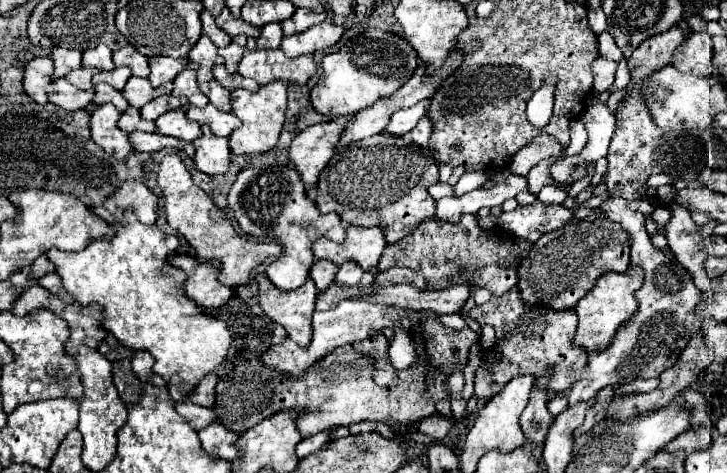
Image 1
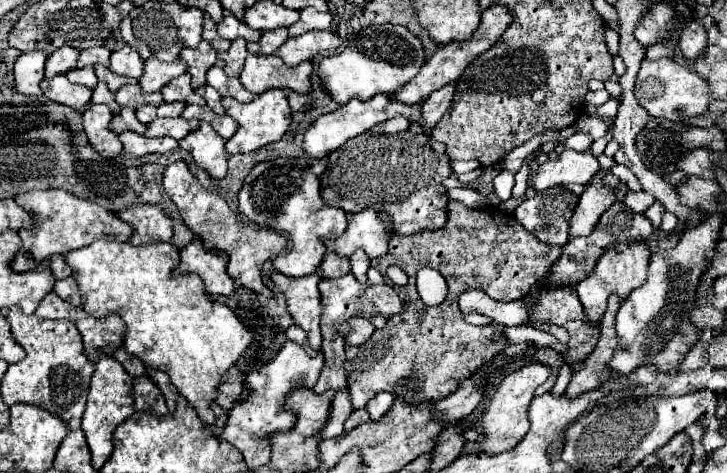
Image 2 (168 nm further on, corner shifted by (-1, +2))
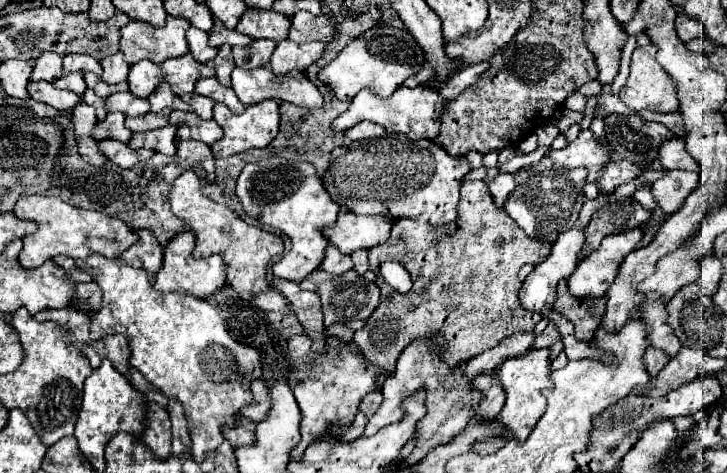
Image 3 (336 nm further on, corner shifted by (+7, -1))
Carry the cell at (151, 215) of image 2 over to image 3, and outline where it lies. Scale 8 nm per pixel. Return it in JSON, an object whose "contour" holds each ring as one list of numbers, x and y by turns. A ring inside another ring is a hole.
{"contour":[[137,229,137,235,139,241,131,245,121,257,133,267,143,267,151,275,155,275,163,263,163,247,159,245,157,237,149,229]]}

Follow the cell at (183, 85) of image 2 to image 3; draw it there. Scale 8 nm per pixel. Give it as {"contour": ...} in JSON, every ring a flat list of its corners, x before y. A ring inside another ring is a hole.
{"contour":[[161,83,151,95,149,95,149,103,151,103,151,111,157,113,165,107,171,107,171,109,181,109,181,111,193,111,193,107,189,103,185,103,179,95,175,95,171,91,171,85,169,83]]}

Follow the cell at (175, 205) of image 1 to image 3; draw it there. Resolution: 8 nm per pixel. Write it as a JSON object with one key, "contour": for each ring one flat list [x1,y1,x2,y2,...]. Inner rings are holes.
{"contour":[[193,171,181,173,169,191,169,205,171,211,195,233,197,247,193,251,195,257,207,257,213,253,219,253,225,263,227,263,227,283,235,289,235,293,251,301,255,307,263,311,279,311,279,313,289,313,289,303,287,299,275,291,269,281,267,281,267,265,273,257,283,253,283,241,279,235,263,231,259,227,247,225,239,215,235,215,229,207,219,205,205,197,201,193,199,179]]}

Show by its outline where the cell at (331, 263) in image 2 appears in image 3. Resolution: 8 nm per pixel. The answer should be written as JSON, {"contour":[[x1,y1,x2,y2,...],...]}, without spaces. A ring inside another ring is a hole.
{"contour":[[329,245,327,251,325,251,325,259,321,263,321,269,331,273,331,275,343,275,345,271,349,271,353,267,351,263,351,257,349,255,343,255,337,251,337,247]]}

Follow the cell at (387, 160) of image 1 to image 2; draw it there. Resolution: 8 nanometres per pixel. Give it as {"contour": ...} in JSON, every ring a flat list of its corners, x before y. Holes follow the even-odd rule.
{"contour":[[405,130,401,134,365,132,347,140,327,158,327,170,321,174,321,196,325,204,343,208,347,214,375,208,393,218,397,234,415,234,439,230,445,226,445,206,449,202,443,180,451,174,445,144,425,132]]}

